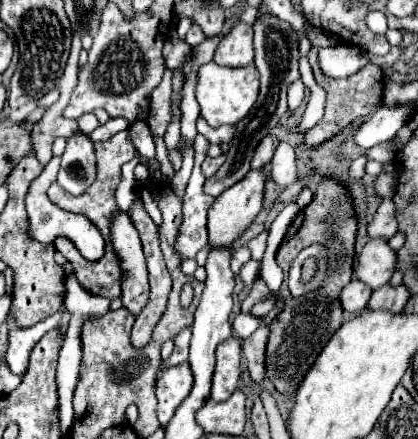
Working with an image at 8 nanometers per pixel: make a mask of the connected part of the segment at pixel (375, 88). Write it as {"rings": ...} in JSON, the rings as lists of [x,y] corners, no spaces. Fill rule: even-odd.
{"rings":[[[305,24],[305,34],[307,34],[307,38],[309,38],[311,44],[313,44],[313,48],[309,50],[309,56],[307,56],[307,58],[309,58],[309,64],[311,64],[311,68],[313,68],[315,80],[317,80],[317,84],[319,84],[321,88],[325,88],[325,92],[327,92],[325,116],[323,116],[311,130],[305,132],[305,140],[303,140],[303,144],[305,144],[307,148],[315,148],[315,146],[321,146],[323,142],[331,140],[333,136],[337,136],[337,134],[339,134],[345,126],[349,126],[355,118],[361,118],[361,116],[367,116],[367,114],[373,112],[373,110],[377,108],[377,104],[381,102],[385,78],[383,78],[381,68],[375,66],[375,64],[365,66],[361,72],[357,72],[357,76],[349,76],[349,78],[345,78],[345,80],[333,80],[333,78],[329,78],[329,76],[323,76],[323,72],[321,72],[321,68],[319,68],[319,58],[317,58],[317,54],[319,54],[319,50],[321,50],[323,46],[335,46],[335,44],[339,44],[339,38],[337,38],[333,32],[327,32],[327,30],[317,28],[317,26],[311,26],[311,24]]]}

